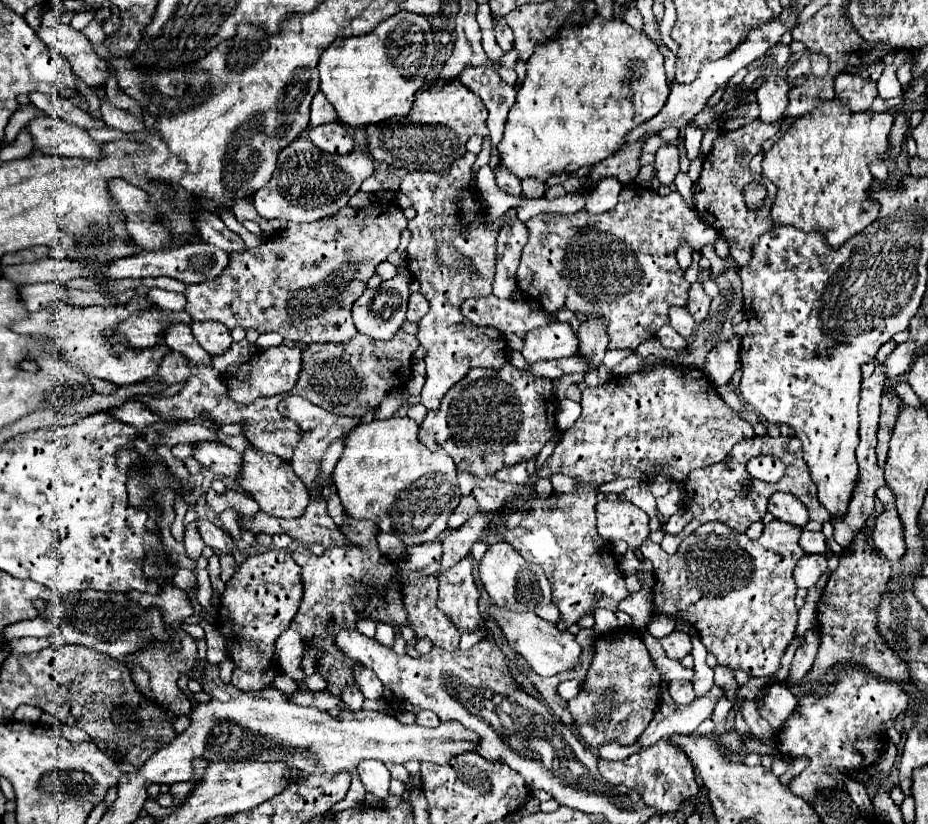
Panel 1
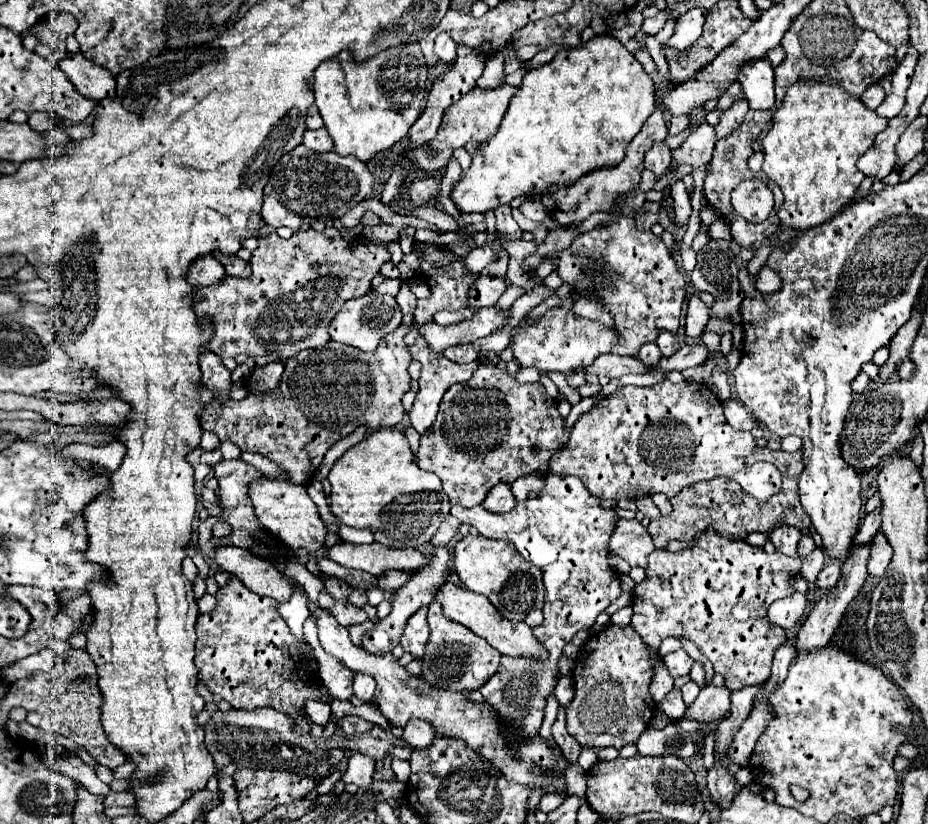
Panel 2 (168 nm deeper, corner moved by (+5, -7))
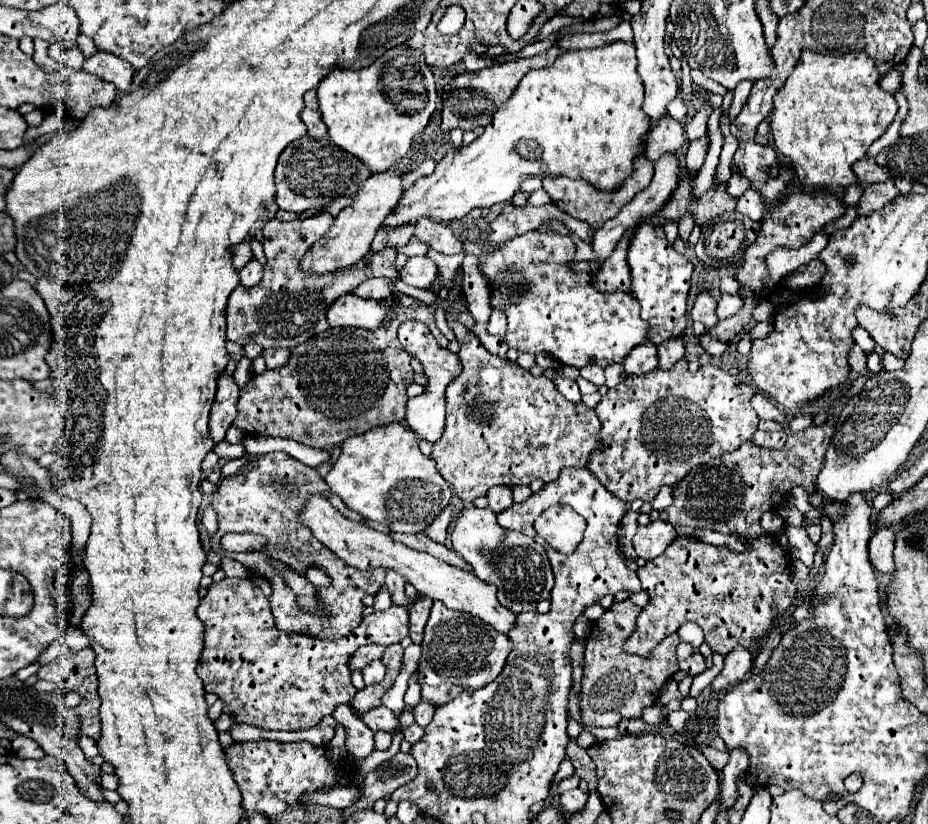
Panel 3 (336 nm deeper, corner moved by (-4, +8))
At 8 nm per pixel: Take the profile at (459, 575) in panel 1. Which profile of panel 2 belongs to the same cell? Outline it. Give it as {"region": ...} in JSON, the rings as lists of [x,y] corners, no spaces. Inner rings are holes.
{"region":[[[431,602],[429,604],[429,628],[431,628],[431,636],[429,636],[429,644],[425,644],[425,656],[423,660],[423,678],[429,684],[435,684],[437,688],[451,688],[453,692],[463,692],[463,690],[477,690],[481,688],[499,668],[499,658],[501,654],[489,646],[483,638],[475,636],[469,628],[451,622],[449,618],[445,618],[441,614],[441,606]]]}

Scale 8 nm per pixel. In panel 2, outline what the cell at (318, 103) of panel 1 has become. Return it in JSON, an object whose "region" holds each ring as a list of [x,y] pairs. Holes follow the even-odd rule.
{"region":[[[311,104],[311,106],[309,106],[309,110],[307,110],[307,128],[309,128],[309,130],[323,128],[323,120],[321,120],[319,110],[317,110],[317,106],[315,106],[315,104]]]}

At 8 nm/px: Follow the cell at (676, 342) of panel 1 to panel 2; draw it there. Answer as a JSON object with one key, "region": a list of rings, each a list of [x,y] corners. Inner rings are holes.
{"region":[[[647,342],[641,346],[637,358],[645,364],[645,366],[657,366],[659,360],[661,360],[661,354],[659,354],[659,348],[655,342]]]}

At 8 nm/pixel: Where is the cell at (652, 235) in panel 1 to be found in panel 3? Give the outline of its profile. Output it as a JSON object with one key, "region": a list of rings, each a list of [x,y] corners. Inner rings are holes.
{"region":[[[644,221],[634,229],[628,247],[628,265],[632,273],[630,293],[642,307],[642,319],[650,325],[648,339],[662,343],[668,337],[682,335],[686,329],[686,297],[694,265],[672,247],[664,229],[652,221]]]}

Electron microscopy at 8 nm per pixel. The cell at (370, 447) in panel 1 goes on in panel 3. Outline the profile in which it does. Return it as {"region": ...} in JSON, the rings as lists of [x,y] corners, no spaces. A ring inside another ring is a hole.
{"region":[[[402,423],[380,425],[364,435],[348,437],[324,481],[352,511],[402,533],[424,531],[452,499],[452,487],[438,473],[436,461],[422,455],[416,433]]]}

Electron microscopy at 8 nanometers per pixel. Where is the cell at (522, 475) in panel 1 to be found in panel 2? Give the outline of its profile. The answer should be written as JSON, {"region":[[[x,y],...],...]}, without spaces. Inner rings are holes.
{"region":[[[497,484],[487,494],[487,498],[483,500],[483,506],[485,506],[485,510],[489,510],[493,514],[505,514],[505,512],[513,510],[515,498],[511,494],[511,486],[509,484]]]}

